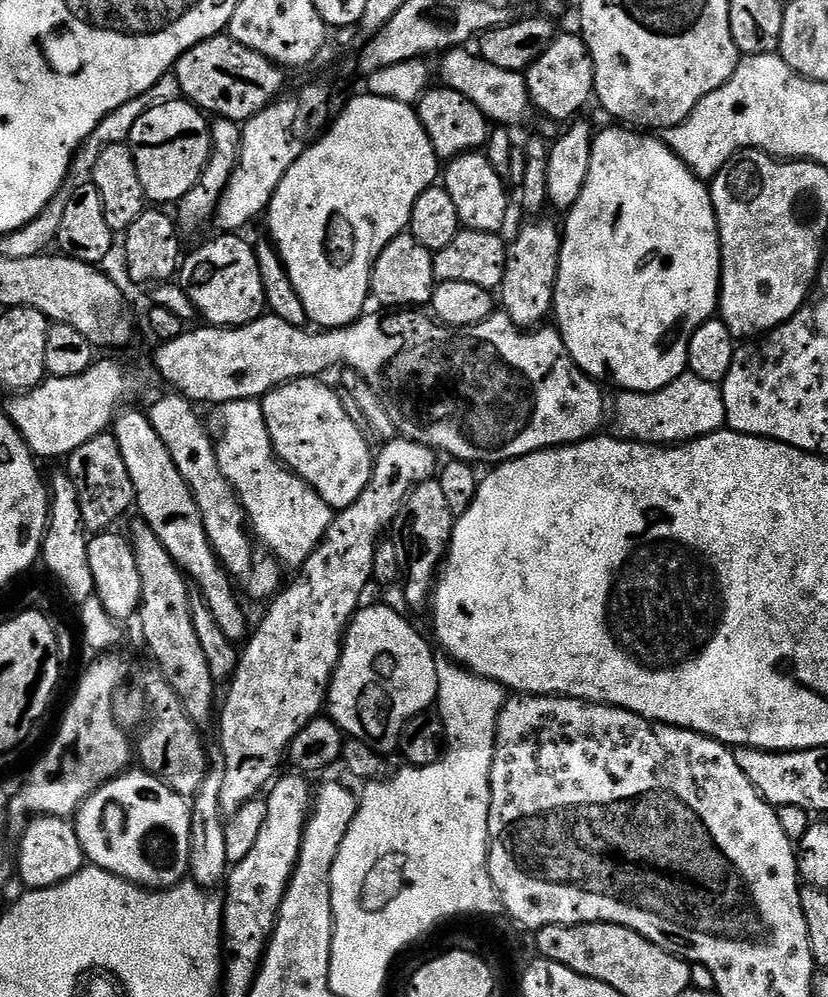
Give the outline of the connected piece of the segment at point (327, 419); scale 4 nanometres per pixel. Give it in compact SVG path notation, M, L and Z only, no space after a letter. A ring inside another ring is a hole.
M320 378L292 380L269 392L262 403L280 461L297 472L333 510L354 506L372 477L374 452L368 449L369 437L346 414L337 389Z

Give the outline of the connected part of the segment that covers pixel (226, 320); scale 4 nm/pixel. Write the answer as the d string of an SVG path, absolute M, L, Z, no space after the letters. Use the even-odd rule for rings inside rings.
M220 234L217 240L208 240L201 248L196 248L183 257L178 273L178 283L193 300L197 313L205 316L209 325L218 328L242 328L265 315L264 287L262 274L258 274L258 258L256 249L247 244L240 234Z

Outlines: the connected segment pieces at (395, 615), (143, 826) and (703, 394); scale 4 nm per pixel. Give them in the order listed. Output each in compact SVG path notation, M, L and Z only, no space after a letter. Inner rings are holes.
M376 604L373 608L361 607L348 623L348 630L344 633L344 643L340 650L340 664L336 667L336 673L332 676L332 684L328 687L328 698L326 701L326 712L331 719L335 720L345 734L352 740L361 740L366 746L381 754L395 753L400 746L400 731L418 714L429 711L433 707L432 703L438 700L438 670L436 669L437 653L432 652L433 645L424 641L424 636L403 616L400 612L395 612L392 608L387 608L384 604Z
M125 770L114 779L103 784L93 796L80 805L80 811L74 817L76 833L78 834L78 842L82 842L82 850L84 851L84 859L89 865L106 870L110 874L114 874L123 880L129 880L131 884L137 884L140 888L149 890L163 890L173 888L175 884L185 883L186 877L189 875L188 867L190 866L190 846L192 845L192 809L189 801L185 797L180 796L173 788L166 786L156 776L152 776L149 772L143 770Z
M691 374L679 376L657 392L619 393L616 400L616 428L621 437L641 444L675 446L711 432L719 432L726 424L726 406L721 385L702 382Z

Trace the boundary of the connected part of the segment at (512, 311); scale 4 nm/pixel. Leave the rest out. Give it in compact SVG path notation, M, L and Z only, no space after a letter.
M536 218L516 236L516 241L508 244L508 261L502 274L502 282L498 289L498 300L502 303L504 313L519 328L535 330L545 323L544 320L553 315L552 299L558 278L558 262L560 261L560 241L562 228L559 223L549 218Z

